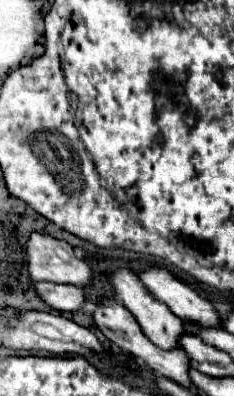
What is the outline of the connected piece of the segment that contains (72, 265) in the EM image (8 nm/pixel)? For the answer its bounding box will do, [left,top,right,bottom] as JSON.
[26,232,94,286]

